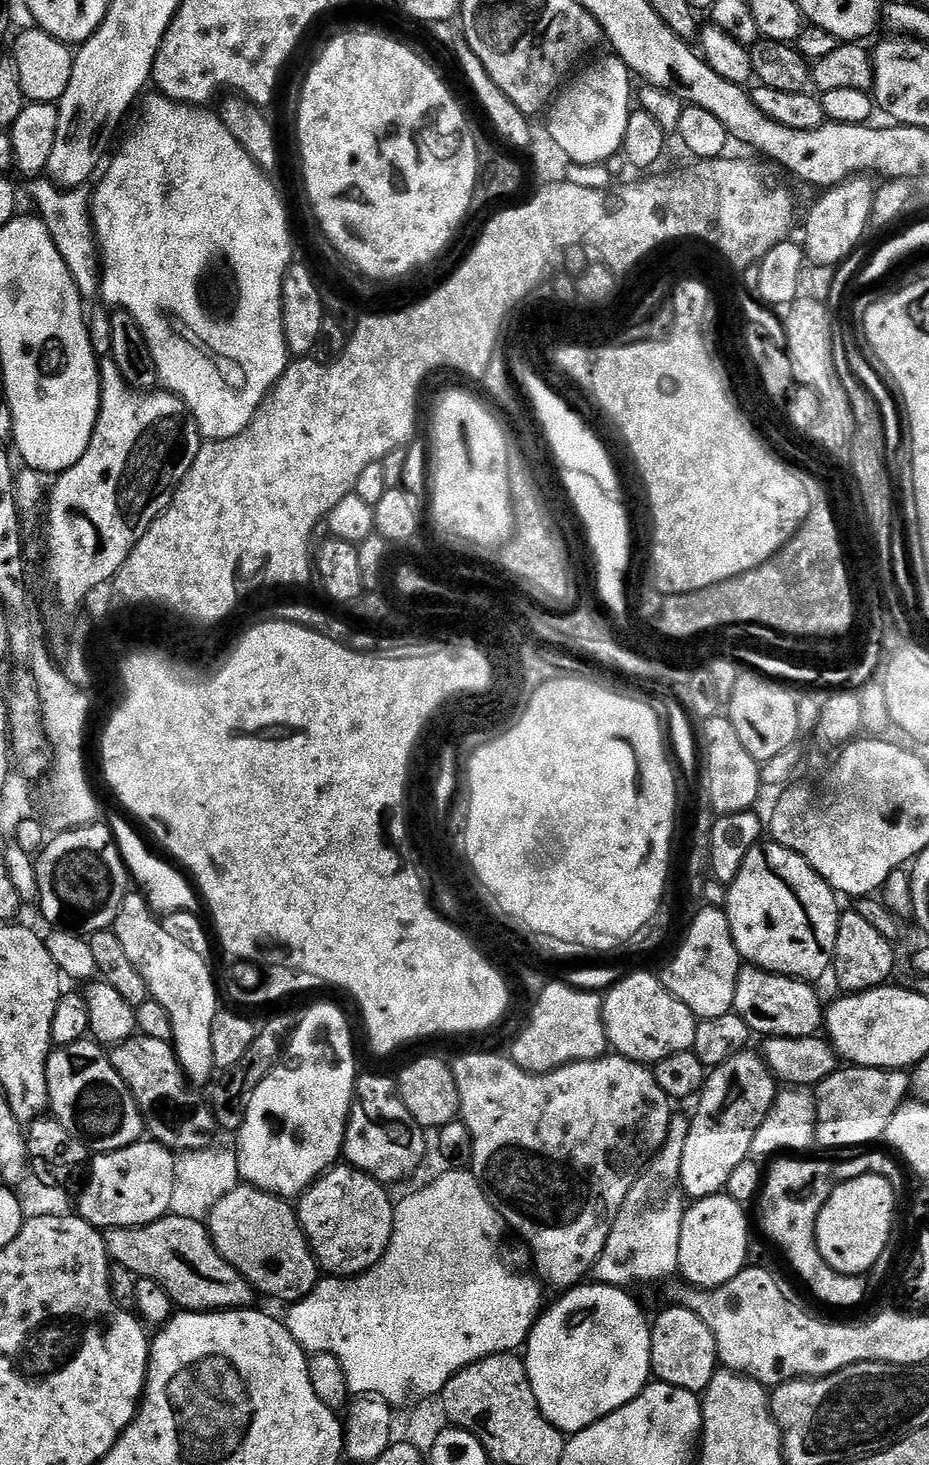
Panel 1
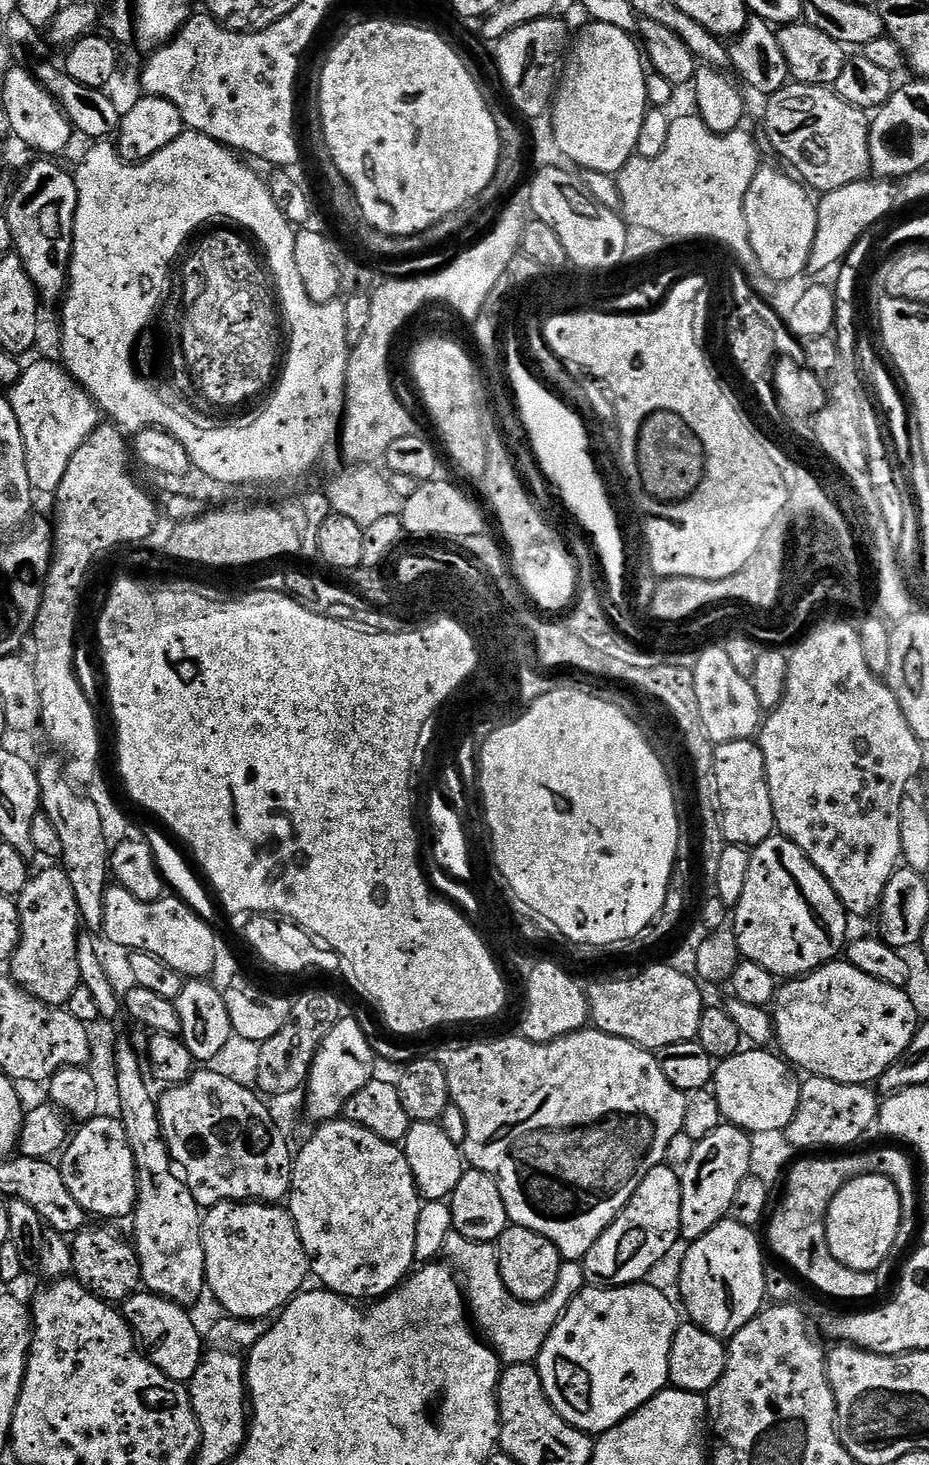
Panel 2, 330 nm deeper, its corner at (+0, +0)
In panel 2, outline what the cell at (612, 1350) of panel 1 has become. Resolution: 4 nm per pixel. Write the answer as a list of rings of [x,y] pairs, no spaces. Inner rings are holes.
[[[649,1282],[613,1286],[588,1286],[577,1293],[540,1347],[534,1363],[548,1401],[578,1430],[603,1434],[637,1412],[659,1392],[669,1387],[670,1346],[682,1316],[672,1300]]]

